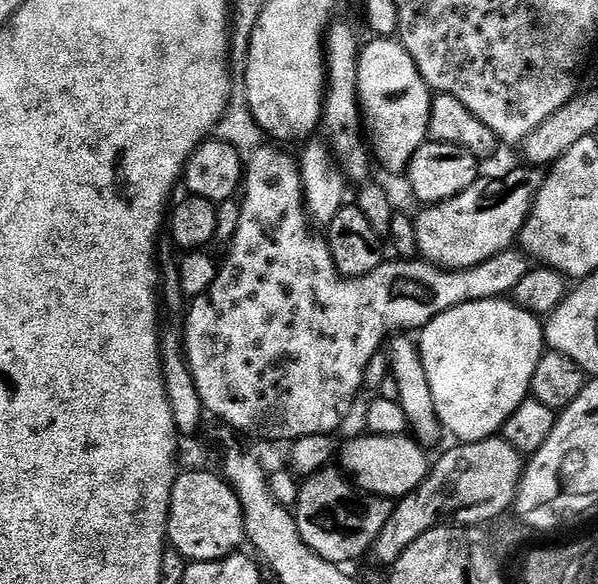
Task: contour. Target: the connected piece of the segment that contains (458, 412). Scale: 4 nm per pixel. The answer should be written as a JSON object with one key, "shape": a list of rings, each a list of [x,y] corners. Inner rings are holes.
{"shape":[[[507,298],[498,300],[482,300],[481,302],[469,302],[465,306],[457,306],[429,322],[421,329],[417,336],[417,347],[421,354],[421,362],[425,362],[425,374],[429,374],[429,387],[433,390],[433,406],[437,406],[437,414],[442,422],[444,429],[451,432],[459,442],[472,444],[478,440],[492,439],[502,429],[503,424],[521,402],[528,399],[531,383],[533,382],[533,370],[537,370],[537,362],[543,357],[545,351],[545,328],[541,323],[540,317],[534,316],[531,312],[521,310],[514,302]]]}

